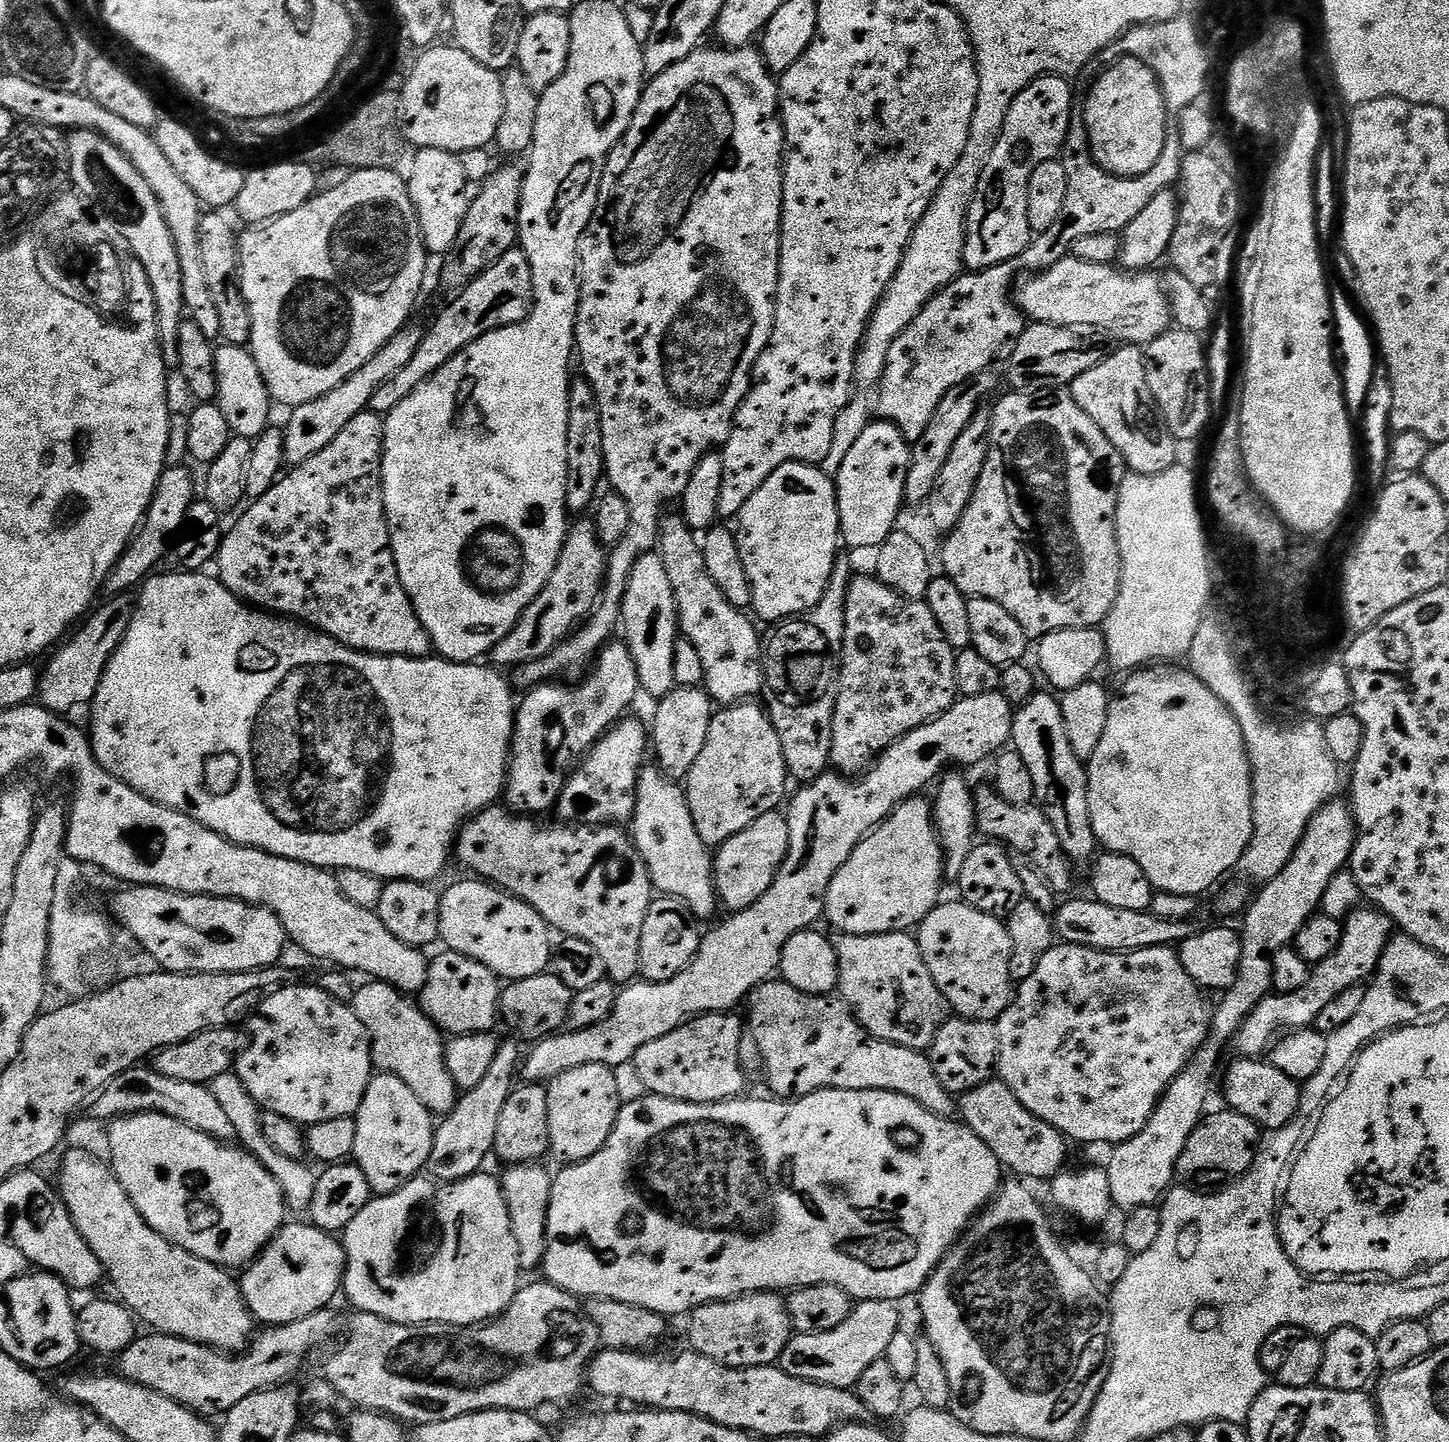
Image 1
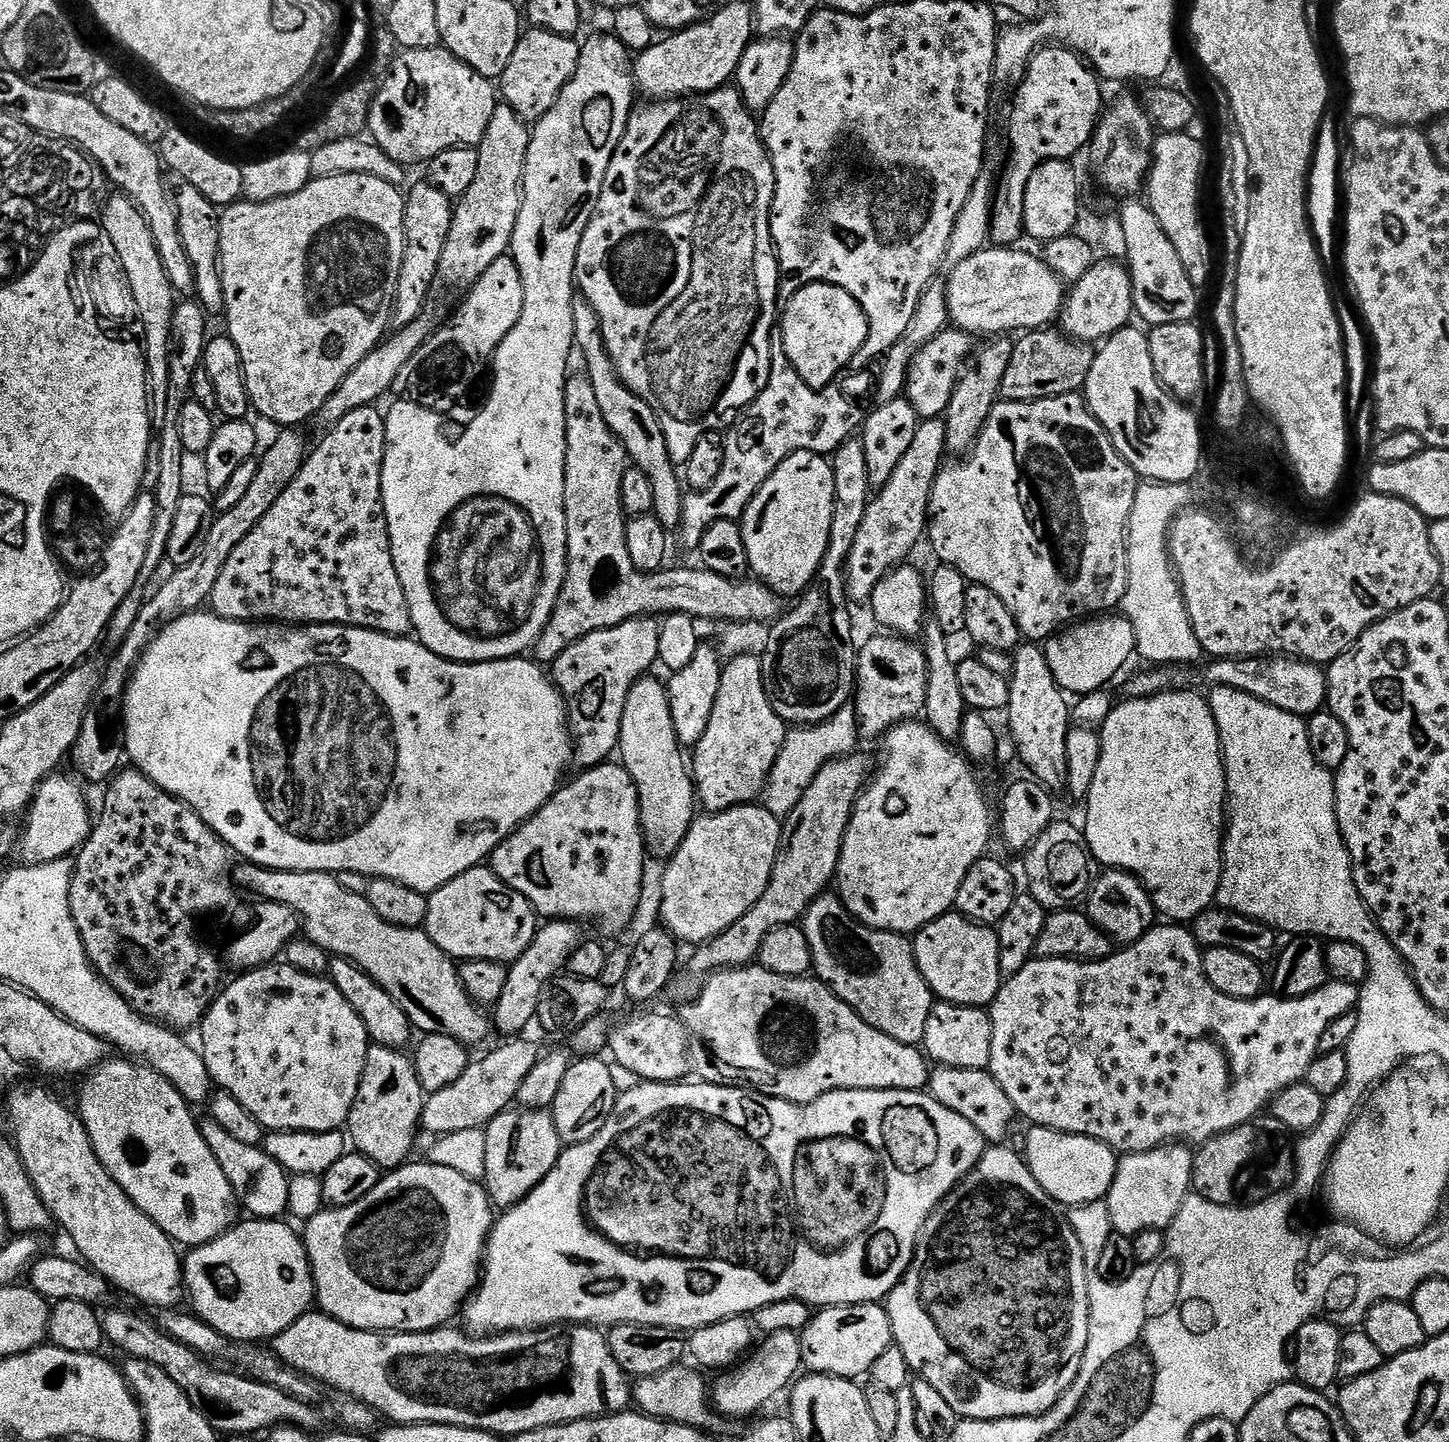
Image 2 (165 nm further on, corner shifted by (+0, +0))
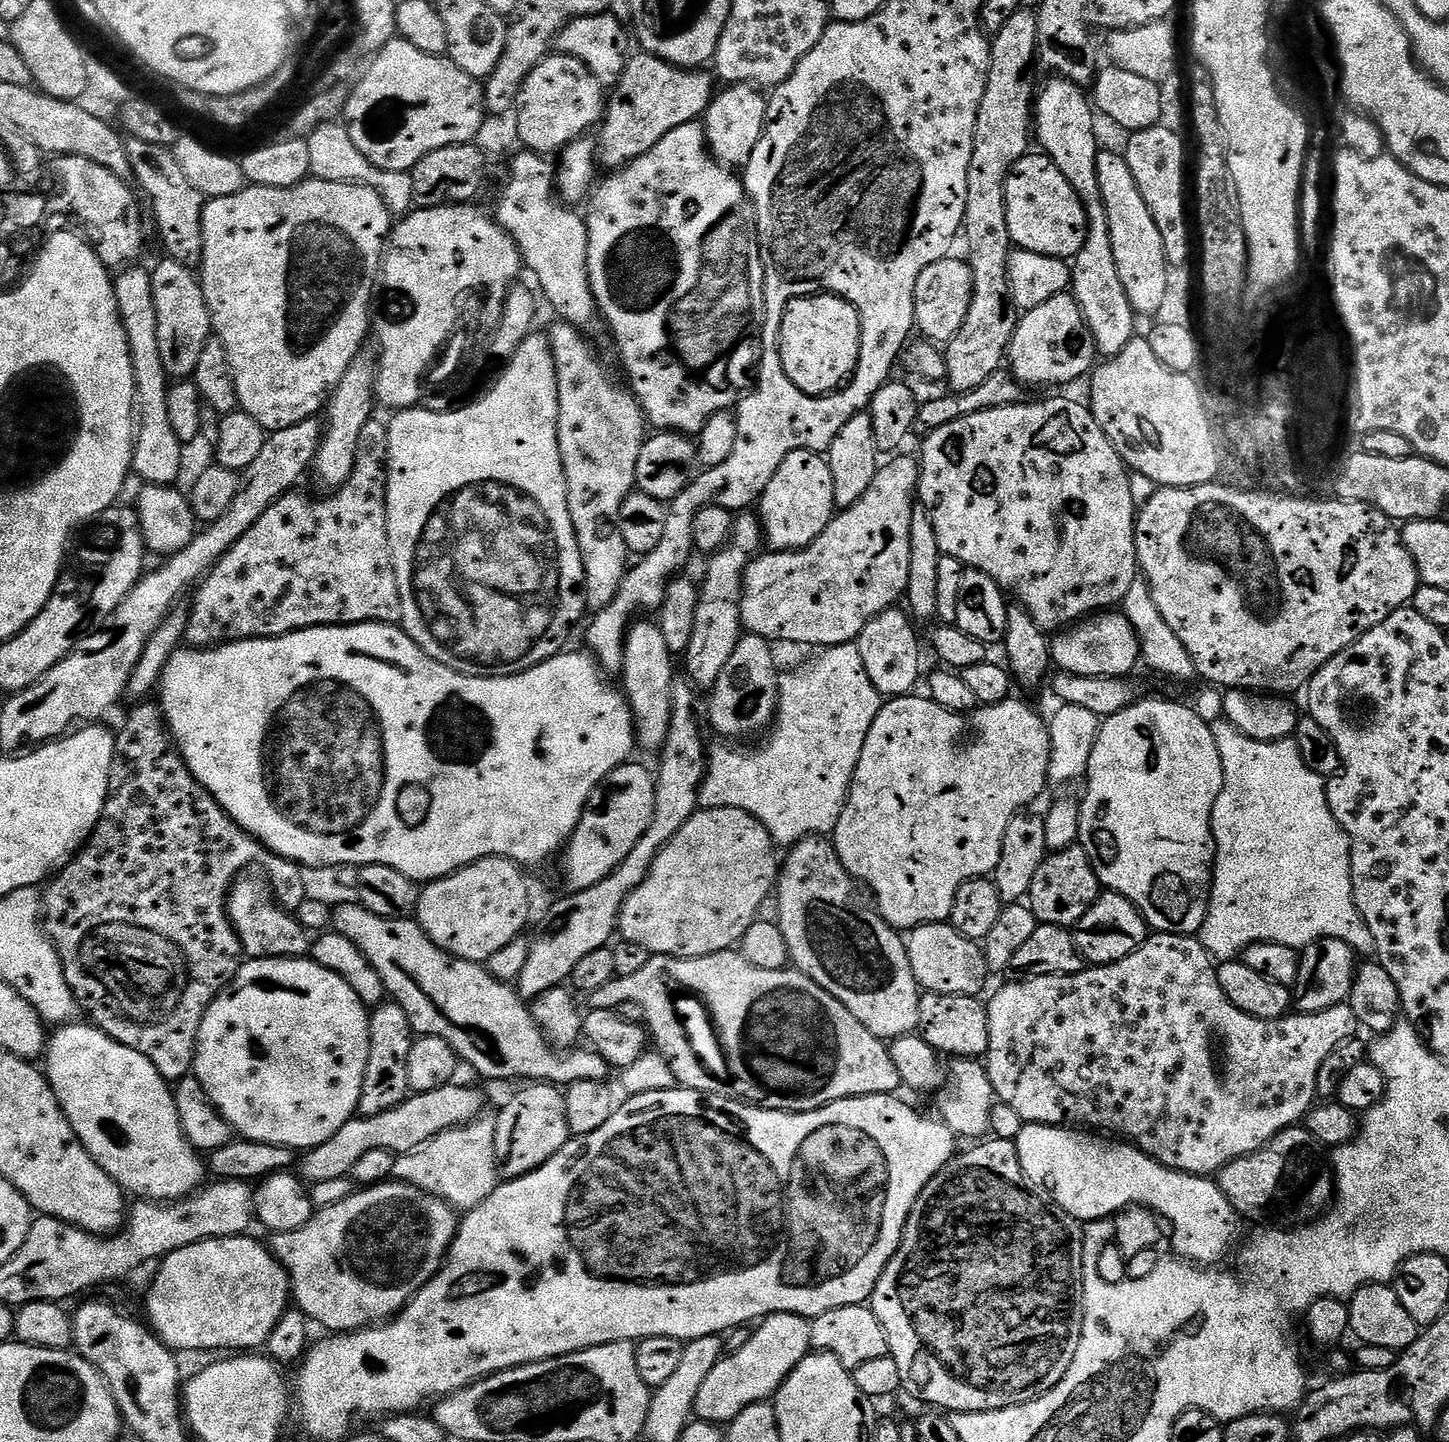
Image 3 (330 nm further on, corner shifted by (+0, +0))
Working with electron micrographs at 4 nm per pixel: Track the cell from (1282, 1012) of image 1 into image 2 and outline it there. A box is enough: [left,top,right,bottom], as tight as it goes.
[987,922,1360,1154]

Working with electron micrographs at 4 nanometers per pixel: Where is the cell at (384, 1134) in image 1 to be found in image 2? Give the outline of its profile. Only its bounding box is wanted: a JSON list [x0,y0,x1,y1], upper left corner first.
[346,1044,426,1170]

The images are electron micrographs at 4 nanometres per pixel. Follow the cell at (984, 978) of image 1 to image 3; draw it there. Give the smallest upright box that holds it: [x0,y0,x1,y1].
[906,923,990,997]

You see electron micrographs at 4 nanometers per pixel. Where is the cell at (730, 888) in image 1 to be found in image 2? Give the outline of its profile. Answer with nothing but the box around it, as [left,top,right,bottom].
[660,803,782,946]

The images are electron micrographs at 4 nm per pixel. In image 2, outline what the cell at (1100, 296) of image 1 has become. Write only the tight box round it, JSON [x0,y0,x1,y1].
[946,246,1066,338]

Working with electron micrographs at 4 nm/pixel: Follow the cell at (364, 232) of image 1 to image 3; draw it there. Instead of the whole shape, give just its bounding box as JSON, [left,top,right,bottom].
[198,178,393,433]

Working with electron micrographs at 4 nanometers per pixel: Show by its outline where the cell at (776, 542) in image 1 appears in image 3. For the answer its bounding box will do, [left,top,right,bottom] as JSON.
[758,448,837,552]

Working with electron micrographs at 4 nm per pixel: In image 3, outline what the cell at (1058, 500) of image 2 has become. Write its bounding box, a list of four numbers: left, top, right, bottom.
[918,396,1138,630]

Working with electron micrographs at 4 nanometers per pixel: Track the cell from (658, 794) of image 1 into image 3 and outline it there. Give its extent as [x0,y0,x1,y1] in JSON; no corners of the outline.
[622,619,674,750]

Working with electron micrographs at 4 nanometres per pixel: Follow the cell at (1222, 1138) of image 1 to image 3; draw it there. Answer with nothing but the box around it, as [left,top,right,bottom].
[1218,1126,1334,1230]

